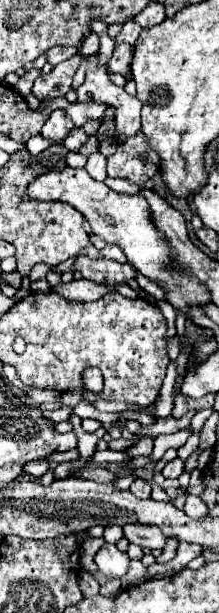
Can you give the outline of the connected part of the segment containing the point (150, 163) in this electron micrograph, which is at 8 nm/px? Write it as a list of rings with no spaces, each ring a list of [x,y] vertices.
[[[137,132],[135,136],[123,138],[123,142],[115,146],[115,152],[107,158],[107,176],[141,184],[153,178],[159,166],[161,158],[157,158],[155,150],[149,150],[145,134]]]

